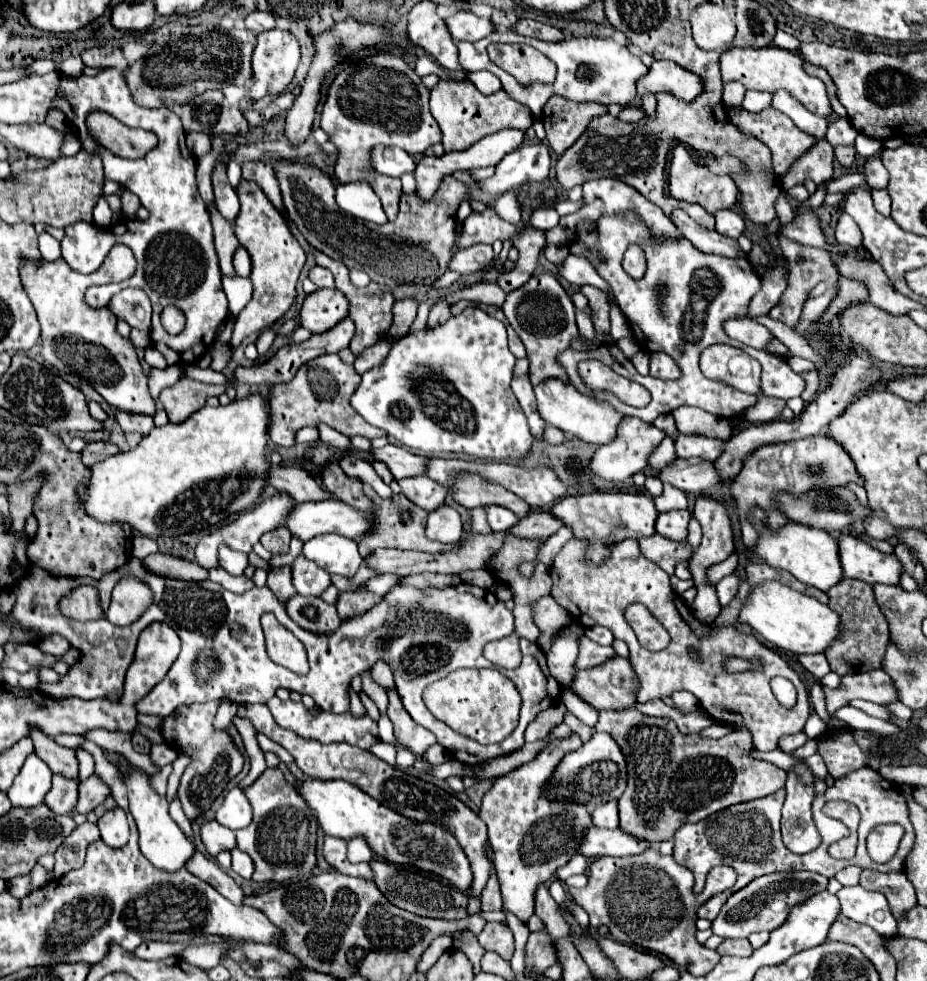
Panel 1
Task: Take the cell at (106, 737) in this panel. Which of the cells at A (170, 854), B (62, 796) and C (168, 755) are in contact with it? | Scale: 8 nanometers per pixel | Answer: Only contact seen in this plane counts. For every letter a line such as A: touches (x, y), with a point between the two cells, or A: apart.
A: touches (141, 770)
B: apart
C: touches (153, 761)

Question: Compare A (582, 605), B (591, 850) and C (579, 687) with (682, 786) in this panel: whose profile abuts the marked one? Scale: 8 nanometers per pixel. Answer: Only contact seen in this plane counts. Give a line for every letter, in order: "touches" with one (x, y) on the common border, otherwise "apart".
A: touches (748, 729)
B: touches (635, 836)
C: touches (625, 709)

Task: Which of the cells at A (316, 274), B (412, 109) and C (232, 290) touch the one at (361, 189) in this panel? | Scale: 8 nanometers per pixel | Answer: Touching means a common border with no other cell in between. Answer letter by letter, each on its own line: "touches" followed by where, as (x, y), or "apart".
A: apart
B: touches (373, 191)
C: apart

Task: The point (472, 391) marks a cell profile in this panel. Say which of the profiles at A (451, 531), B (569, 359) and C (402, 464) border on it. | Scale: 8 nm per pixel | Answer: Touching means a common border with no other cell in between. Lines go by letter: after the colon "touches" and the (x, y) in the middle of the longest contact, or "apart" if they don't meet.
A: apart
B: apart
C: touches (414, 451)

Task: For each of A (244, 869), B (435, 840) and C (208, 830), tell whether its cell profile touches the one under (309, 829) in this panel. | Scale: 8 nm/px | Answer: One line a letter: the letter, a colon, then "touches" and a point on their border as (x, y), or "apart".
A: touches (250, 859)
B: touches (306, 804)
C: touches (235, 838)

